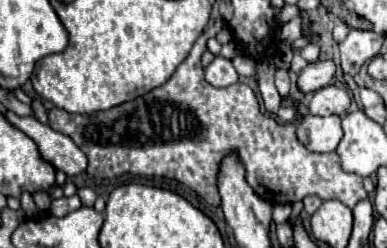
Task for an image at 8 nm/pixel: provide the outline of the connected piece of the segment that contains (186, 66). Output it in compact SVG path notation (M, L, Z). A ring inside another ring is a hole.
M215 18L207 30L197 38L193 50L185 58L185 62L175 70L175 74L165 82L163 86L139 96L133 102L119 104L111 110L105 112L95 112L87 116L75 116L67 114L65 110L51 108L49 110L49 126L65 136L71 136L73 142L85 152L89 166L87 174L97 176L97 178L115 178L119 174L155 174L155 176L167 176L175 178L181 184L193 188L199 196L203 196L209 204L219 206L219 194L215 186L219 162L225 154L235 150L241 158L241 162L247 168L247 182L249 186L267 202L271 204L293 204L297 200L303 200L309 194L317 194L323 200L339 200L345 206L355 206L359 200L367 198L367 192L363 188L363 180L357 174L343 172L339 154L337 152L327 152L327 154L317 154L309 152L297 138L297 126L301 122L299 106L295 104L293 96L283 98L283 106L291 106L295 110L295 120L289 124L279 124L275 118L261 114L259 102L253 94L253 90L247 84L231 84L227 88L213 88L205 76L203 76L203 66L201 66L201 54L207 50L207 40L215 38L223 30L223 18Z

